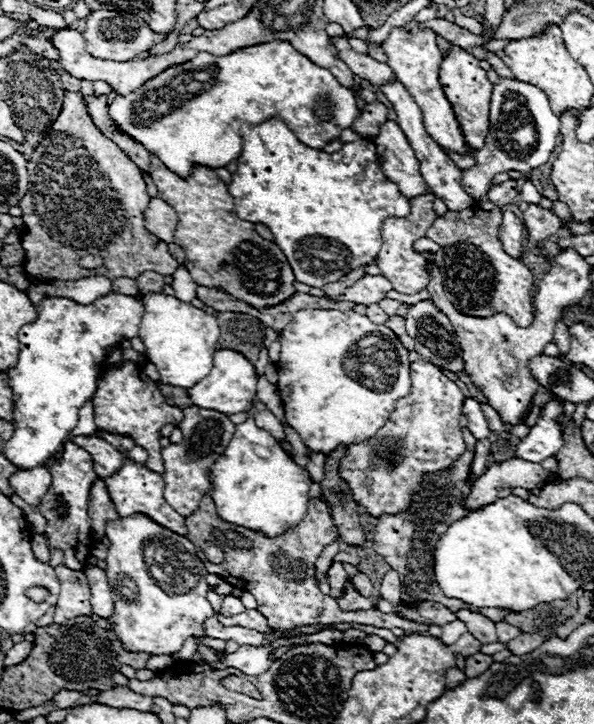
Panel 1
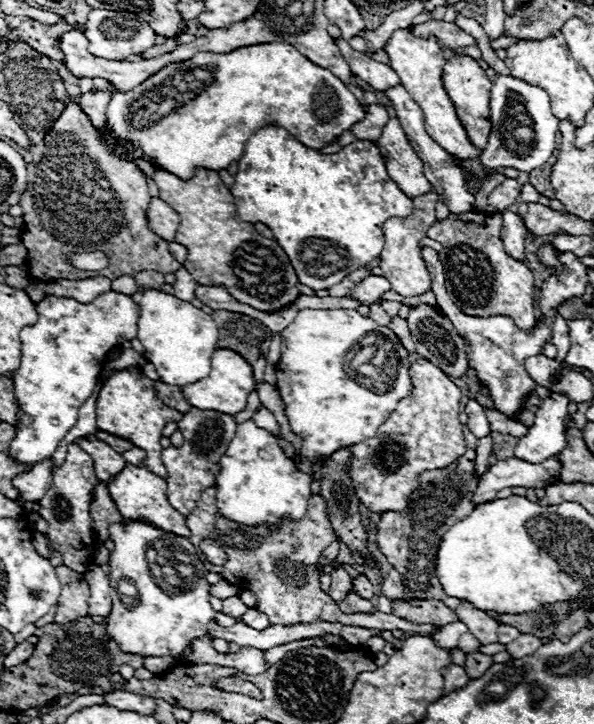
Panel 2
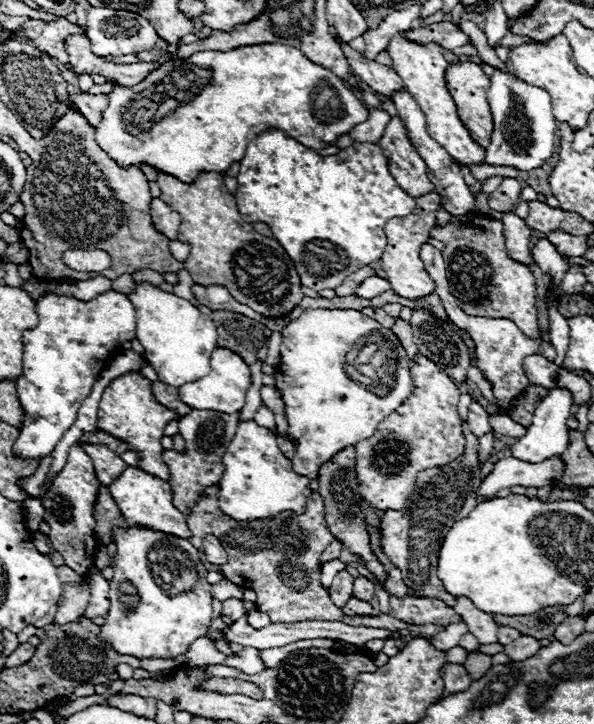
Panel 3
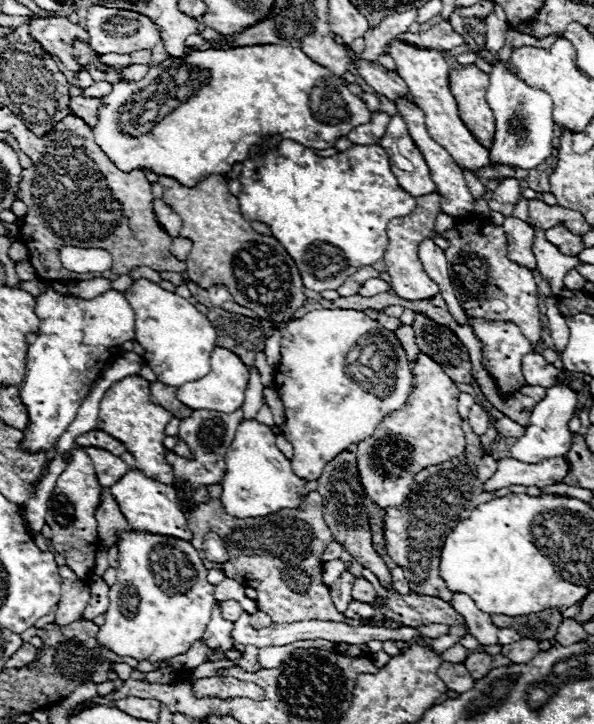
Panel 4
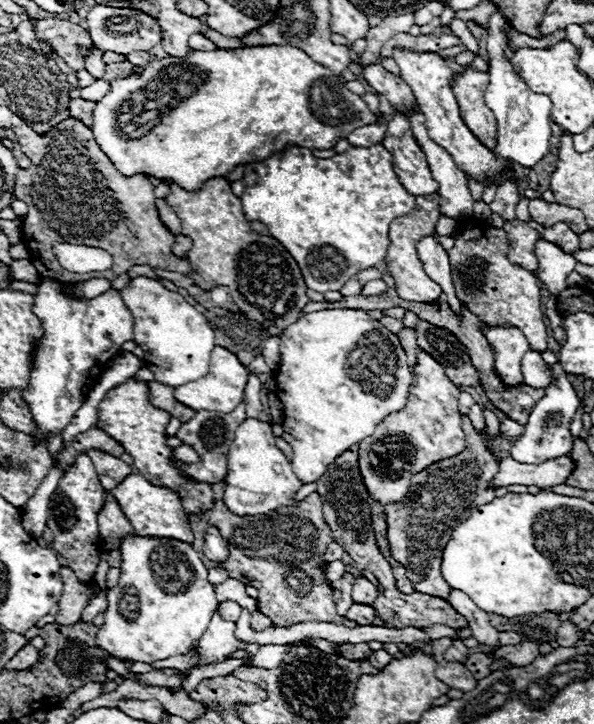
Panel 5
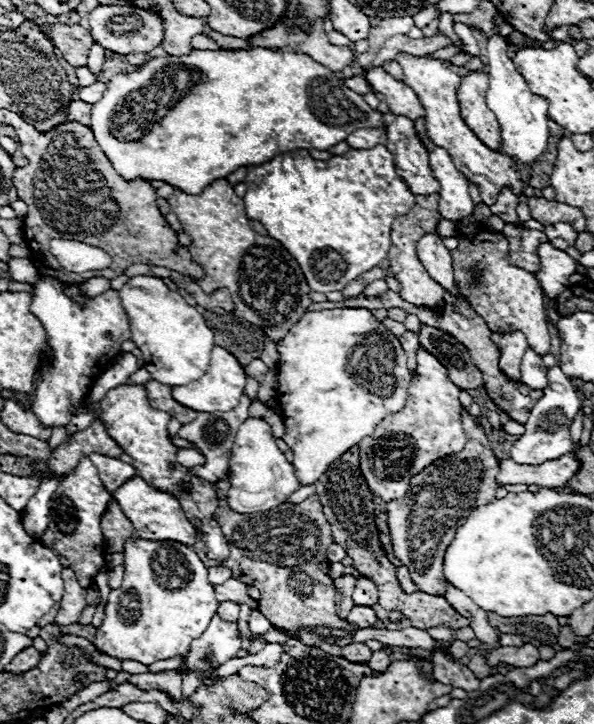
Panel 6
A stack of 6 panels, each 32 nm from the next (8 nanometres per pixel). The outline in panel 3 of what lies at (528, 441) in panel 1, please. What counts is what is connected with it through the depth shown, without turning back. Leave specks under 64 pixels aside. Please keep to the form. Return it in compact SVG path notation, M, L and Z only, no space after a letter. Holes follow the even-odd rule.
M548 390L548 396L536 406L536 412L534 412L532 424L528 426L526 436L522 436L512 446L512 456L522 460L522 462L530 462L530 464L538 464L538 462L544 462L544 460L548 460L552 456L560 456L568 448L566 420L572 416L570 414L572 404L574 404L574 400L568 394L568 390Z

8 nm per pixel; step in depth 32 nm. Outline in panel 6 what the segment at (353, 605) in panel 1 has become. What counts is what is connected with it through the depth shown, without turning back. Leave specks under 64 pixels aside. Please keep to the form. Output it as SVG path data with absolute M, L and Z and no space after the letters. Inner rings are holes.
M354 606L348 614L348 620L358 626L358 628L366 628L366 626L374 626L376 624L376 612L368 606Z

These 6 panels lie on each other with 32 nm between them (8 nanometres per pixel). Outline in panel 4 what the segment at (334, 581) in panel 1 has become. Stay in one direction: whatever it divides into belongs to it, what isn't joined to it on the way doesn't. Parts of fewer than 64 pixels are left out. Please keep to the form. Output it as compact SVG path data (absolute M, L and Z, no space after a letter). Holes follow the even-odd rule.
M342 572L340 578L330 586L330 594L332 594L332 602L336 602L336 608L340 612L346 610L348 602L352 600L352 584L354 584L354 576L350 572Z

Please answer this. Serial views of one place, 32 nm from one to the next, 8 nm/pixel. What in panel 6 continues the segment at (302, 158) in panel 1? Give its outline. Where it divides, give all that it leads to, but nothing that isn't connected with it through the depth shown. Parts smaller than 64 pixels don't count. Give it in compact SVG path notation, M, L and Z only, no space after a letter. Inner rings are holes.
M382 144L370 150L350 148L346 154L332 156L330 160L314 160L308 150L296 148L286 154L278 154L264 164L248 166L244 184L246 194L242 196L242 202L246 216L262 222L268 234L296 258L308 286L324 294L340 292L348 282L386 258L392 244L390 226L396 216L408 214L408 210L414 208L416 198L394 172L394 156Z

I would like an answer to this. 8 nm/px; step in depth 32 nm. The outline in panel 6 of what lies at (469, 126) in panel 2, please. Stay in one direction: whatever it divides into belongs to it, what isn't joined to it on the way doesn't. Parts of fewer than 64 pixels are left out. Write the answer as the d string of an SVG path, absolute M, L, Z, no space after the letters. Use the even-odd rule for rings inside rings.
M468 72L460 78L458 100L462 106L462 118L468 122L470 130L490 148L500 148L500 124L494 112L486 106L486 90L488 90L488 74L484 72Z

